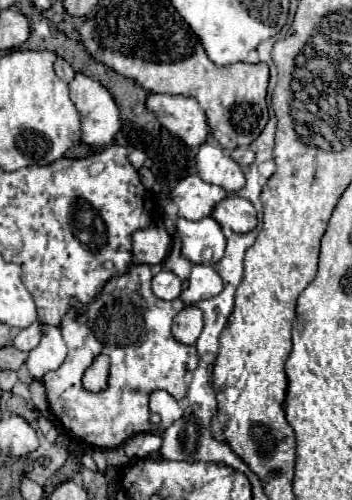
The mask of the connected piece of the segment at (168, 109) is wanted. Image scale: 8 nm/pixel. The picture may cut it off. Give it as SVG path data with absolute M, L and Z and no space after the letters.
M149 94L147 106L159 116L161 124L179 136L189 148L199 148L211 138L207 116L195 100L185 96Z

